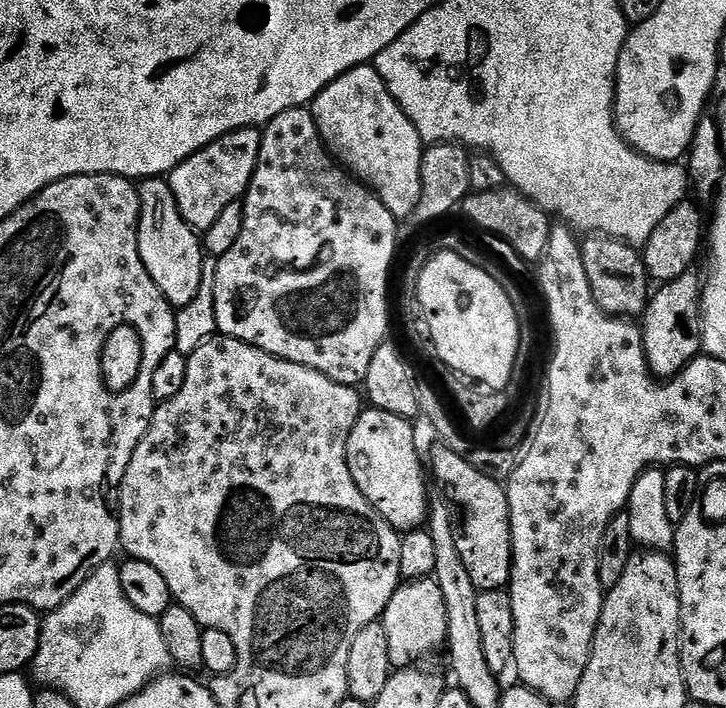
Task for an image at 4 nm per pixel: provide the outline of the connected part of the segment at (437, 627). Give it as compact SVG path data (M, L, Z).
M435 578L410 580L401 583L394 598L386 606L382 617L386 630L386 647L390 650L393 669L411 668L421 663L423 656L436 652L448 643L446 602L442 599L442 586Z

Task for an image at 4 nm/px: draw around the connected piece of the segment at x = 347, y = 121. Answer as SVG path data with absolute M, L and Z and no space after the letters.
M366 63L351 68L349 72L327 84L310 107L314 122L318 126L318 134L333 157L360 183L371 188L382 202L382 206L390 210L390 214L397 218L411 217L422 194L422 158L426 145L420 139L418 130L414 130L410 118L406 118L398 102L394 102L390 90L386 90L386 82L382 82L375 67Z

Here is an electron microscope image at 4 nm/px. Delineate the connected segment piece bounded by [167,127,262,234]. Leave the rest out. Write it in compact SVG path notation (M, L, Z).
M259 127L234 130L225 136L219 136L210 146L195 152L186 158L167 177L167 182L174 190L174 198L178 202L178 210L182 218L202 234L214 226L218 214L226 210L226 206L237 203L247 192L254 170L258 166L260 153Z

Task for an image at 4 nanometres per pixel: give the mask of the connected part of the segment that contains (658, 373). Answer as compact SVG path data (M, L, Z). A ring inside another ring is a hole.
M689 270L678 278L661 283L651 293L642 317L644 354L652 375L661 381L671 380L702 352L700 335L700 294L702 280Z

